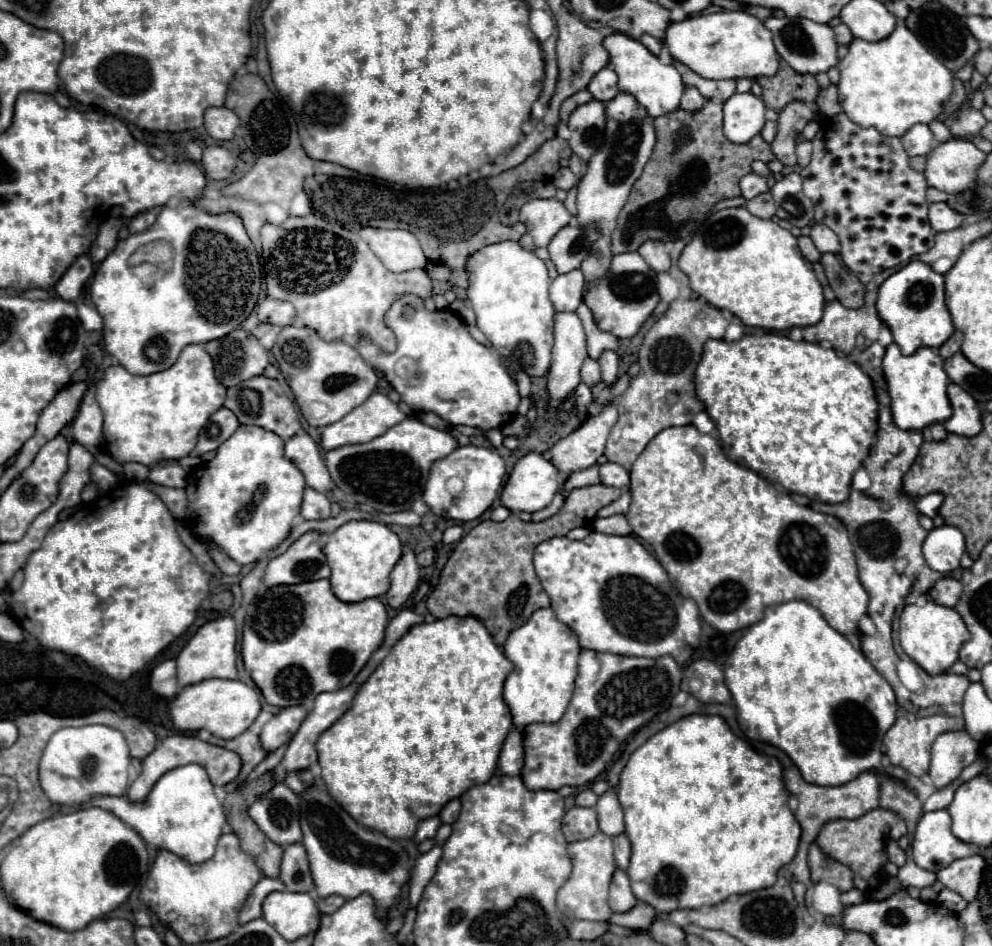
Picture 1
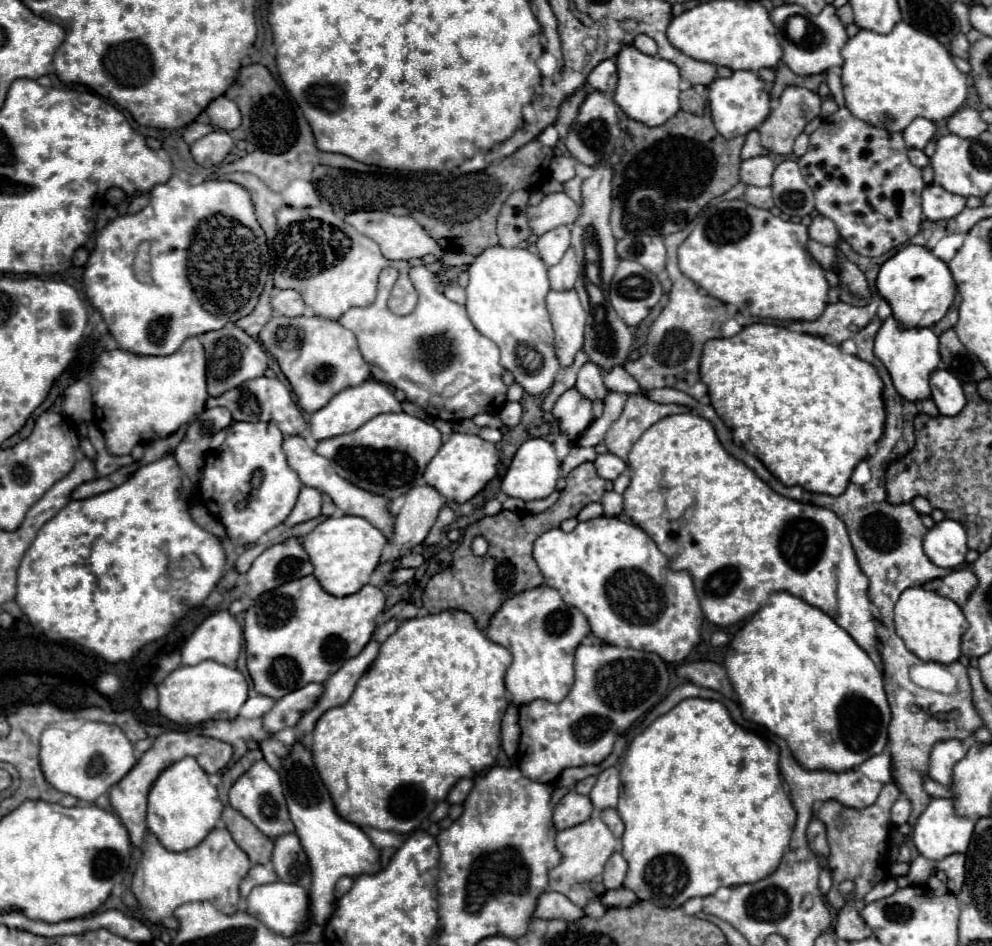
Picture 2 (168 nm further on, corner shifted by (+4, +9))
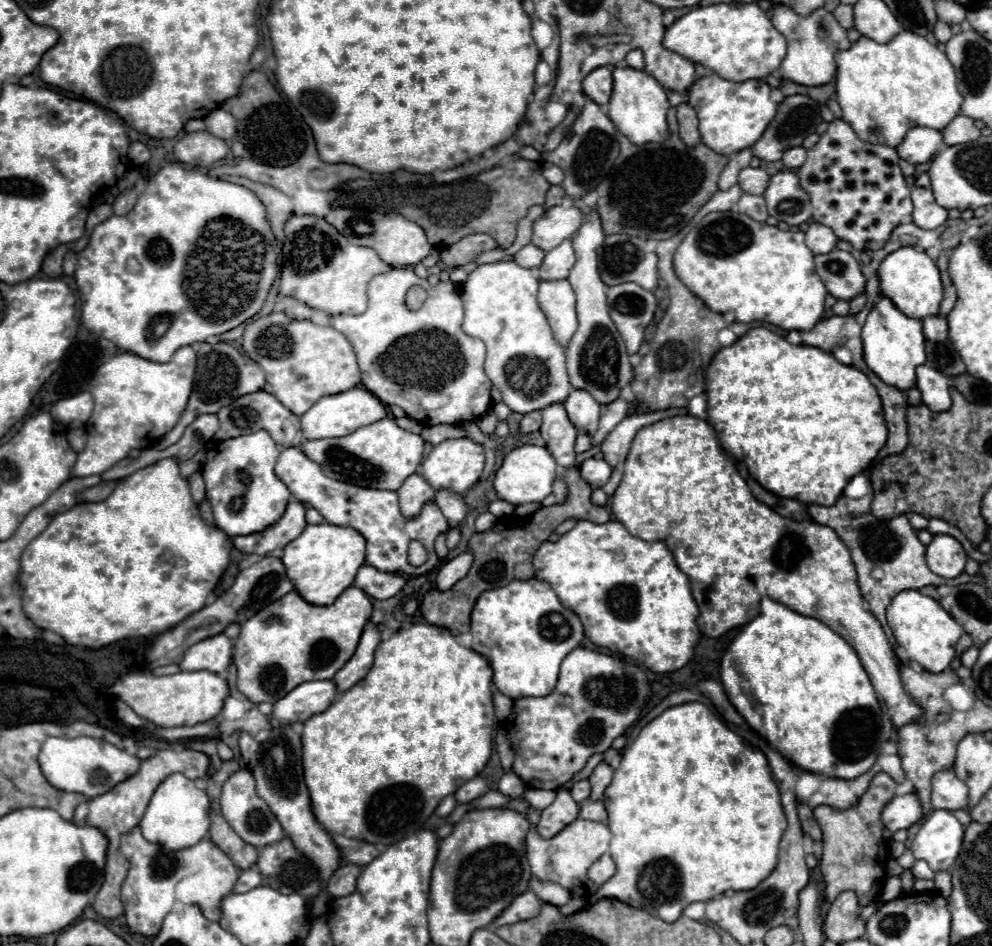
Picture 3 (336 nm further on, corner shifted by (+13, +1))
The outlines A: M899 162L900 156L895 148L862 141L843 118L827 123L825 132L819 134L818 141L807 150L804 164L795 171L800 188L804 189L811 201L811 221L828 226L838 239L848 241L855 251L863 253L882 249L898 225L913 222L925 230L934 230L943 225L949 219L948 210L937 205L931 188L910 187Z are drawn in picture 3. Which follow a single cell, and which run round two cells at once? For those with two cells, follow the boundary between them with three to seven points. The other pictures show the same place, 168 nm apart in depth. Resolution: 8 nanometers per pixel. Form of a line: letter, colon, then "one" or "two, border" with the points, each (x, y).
A: two, border (912, 187), (910, 189), (912, 204), (911, 221)

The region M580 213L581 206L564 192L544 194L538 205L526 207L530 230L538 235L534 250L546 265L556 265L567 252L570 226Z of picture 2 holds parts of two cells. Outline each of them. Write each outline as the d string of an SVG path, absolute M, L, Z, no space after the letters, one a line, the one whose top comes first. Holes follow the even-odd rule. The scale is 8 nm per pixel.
M564 192L544 194L538 205L526 207L530 230L538 236L560 226L573 226L580 213L581 206Z
M560 226L538 236L537 242L533 244L533 247L546 265L553 266L559 263L565 252L567 252L567 248L570 246L570 239L570 226Z

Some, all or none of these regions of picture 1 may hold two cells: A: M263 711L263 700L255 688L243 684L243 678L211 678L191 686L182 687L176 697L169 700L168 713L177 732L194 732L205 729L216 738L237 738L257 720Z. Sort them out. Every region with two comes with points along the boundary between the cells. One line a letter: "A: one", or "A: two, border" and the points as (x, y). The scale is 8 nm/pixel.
A: one

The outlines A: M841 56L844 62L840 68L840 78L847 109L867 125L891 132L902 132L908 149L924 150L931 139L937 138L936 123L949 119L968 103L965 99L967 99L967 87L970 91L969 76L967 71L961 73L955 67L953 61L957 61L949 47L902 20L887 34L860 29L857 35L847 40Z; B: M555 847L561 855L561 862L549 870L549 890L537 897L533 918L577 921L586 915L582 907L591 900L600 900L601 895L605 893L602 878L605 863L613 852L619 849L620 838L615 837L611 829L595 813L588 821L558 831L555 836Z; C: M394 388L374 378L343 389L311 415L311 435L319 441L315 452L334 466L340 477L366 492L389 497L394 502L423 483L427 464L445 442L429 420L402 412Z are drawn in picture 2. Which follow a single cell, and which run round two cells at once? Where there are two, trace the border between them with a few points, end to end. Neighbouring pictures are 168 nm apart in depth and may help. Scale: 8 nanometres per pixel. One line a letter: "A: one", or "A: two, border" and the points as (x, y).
A: two, border (936, 122), (923, 116), (917, 116), (901, 131)
B: two, border (549, 890), (562, 892), (581, 908)
C: two, border (401, 412), (376, 414), (350, 432), (322, 438), (319, 441)

